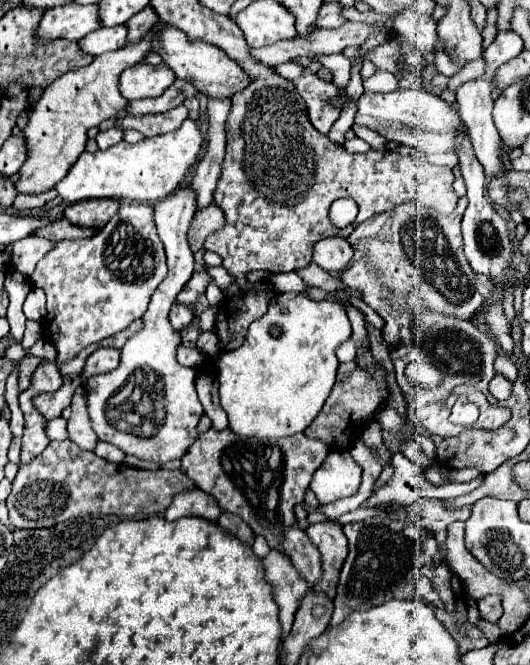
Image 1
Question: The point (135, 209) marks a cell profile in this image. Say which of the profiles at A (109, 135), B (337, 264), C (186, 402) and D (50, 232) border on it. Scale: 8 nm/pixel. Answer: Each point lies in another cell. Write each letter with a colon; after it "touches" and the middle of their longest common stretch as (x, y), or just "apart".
A: apart
B: apart
C: touches (165, 259)
D: touches (77, 239)

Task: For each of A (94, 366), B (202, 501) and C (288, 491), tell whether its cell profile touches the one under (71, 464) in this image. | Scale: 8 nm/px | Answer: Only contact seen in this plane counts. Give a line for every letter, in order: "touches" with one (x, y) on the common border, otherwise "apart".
A: apart
B: touches (174, 496)
C: touches (188, 477)

